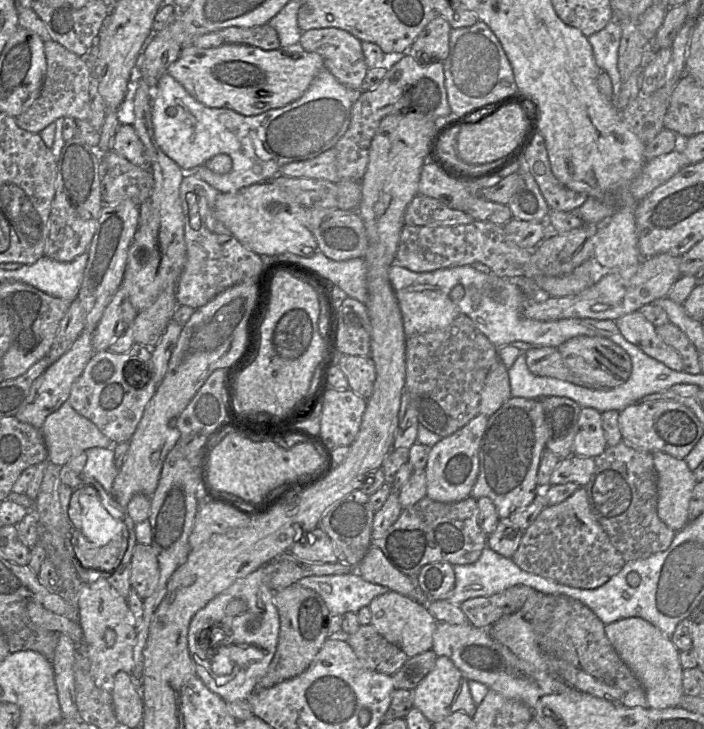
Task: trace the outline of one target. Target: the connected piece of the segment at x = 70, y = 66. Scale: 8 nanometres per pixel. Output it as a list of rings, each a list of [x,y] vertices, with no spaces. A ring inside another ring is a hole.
[[[50,40],[44,43],[46,76],[38,98],[22,114],[15,118],[19,128],[39,134],[59,118],[74,120],[90,119],[90,67],[88,63],[59,43]]]

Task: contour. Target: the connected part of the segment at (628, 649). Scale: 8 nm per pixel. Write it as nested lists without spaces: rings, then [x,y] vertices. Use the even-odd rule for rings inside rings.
[[[639,617],[624,618],[608,624],[605,626],[605,634],[620,658],[628,665],[643,686],[649,708],[662,710],[679,705],[684,695],[682,686],[684,669],[679,661],[680,651],[675,647],[671,639],[665,637],[652,623]]]

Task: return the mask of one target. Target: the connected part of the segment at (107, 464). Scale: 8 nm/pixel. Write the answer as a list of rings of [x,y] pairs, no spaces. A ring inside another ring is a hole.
[[[94,447],[85,453],[87,461],[82,473],[87,477],[94,478],[110,493],[114,479],[119,472],[114,463],[114,449]]]

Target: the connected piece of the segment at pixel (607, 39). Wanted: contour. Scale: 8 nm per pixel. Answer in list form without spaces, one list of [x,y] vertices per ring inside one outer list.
[[[615,19],[602,30],[588,37],[597,66],[604,69],[611,78],[614,98],[619,95],[623,83],[618,70],[618,49],[621,37],[622,27]]]

